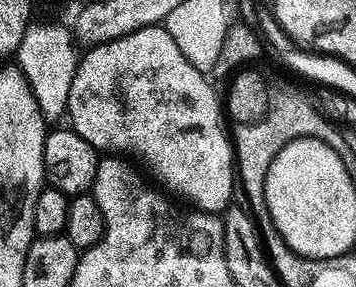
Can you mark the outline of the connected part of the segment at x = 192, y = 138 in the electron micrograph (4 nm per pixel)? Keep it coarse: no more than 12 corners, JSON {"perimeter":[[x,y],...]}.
{"perimeter":[[162,24],[80,56],[66,116],[100,154],[222,214],[225,109]]}

